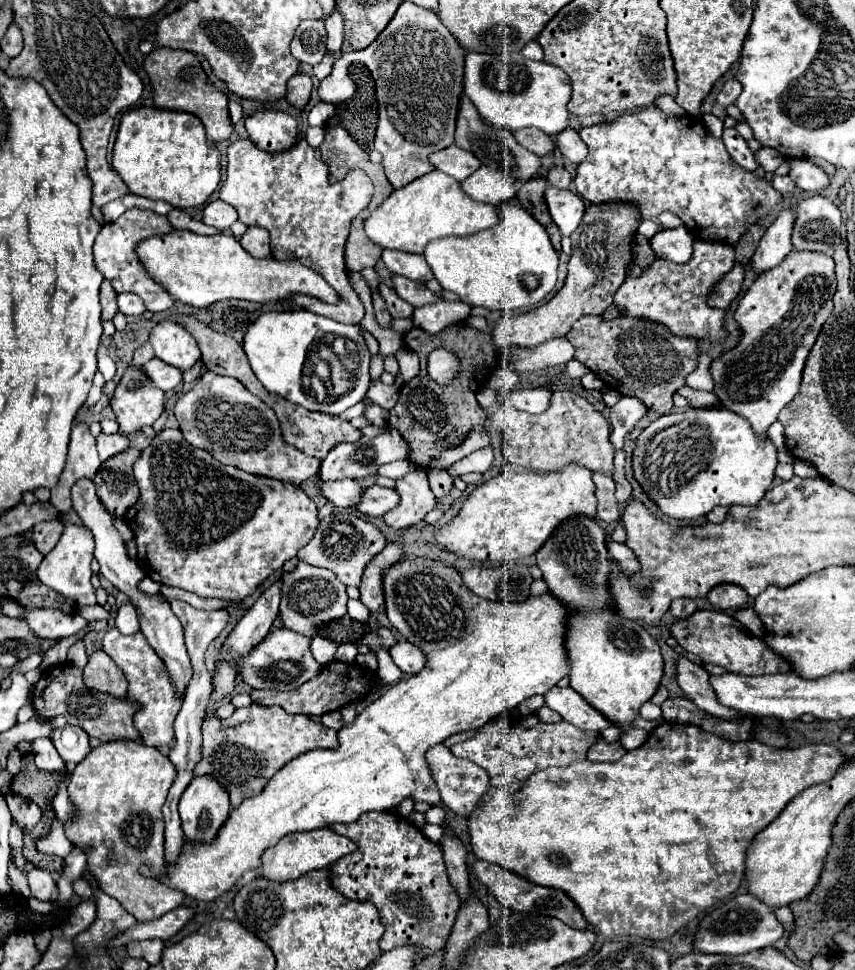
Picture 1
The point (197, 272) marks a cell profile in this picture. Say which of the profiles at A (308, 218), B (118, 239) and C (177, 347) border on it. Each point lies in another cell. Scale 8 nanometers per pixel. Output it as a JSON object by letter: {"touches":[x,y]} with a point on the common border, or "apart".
{"A":{"touches":[317,273]},"B":{"touches":[147,270]},"C":"apart"}

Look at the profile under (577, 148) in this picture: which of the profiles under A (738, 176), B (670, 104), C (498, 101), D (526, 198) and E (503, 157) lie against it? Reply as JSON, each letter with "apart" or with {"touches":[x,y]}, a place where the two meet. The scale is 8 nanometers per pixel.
{"A":{"touches":[585,145]},"B":"apart","C":{"touches":[561,130]},"D":"apart","E":"apart"}

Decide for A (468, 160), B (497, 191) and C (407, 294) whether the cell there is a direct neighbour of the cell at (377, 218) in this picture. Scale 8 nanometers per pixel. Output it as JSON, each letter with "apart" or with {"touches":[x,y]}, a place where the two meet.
{"A":{"touches":[447,175]},"B":{"touches":[475,200]},"C":"apart"}

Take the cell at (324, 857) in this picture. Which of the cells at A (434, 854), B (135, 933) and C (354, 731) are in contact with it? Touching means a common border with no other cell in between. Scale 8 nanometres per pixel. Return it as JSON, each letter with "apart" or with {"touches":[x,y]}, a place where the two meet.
{"A":{"touches":[345,837]},"B":"apart","C":{"touches":[285,835]}}

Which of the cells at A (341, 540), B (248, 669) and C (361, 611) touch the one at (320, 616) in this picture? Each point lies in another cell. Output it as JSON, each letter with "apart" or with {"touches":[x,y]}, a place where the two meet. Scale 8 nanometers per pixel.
{"A":{"touches":[327,569]},"B":{"touches":[297,631]},"C":{"touches":[346,608]}}

